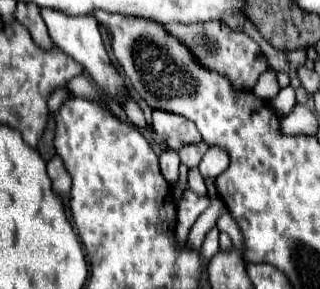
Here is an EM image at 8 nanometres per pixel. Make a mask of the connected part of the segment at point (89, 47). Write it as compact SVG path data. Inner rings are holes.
M47 7L41 9L41 17L43 17L43 21L49 29L49 35L51 35L53 43L59 45L59 49L63 49L63 53L67 53L77 63L81 63L85 67L85 71L95 79L95 83L99 83L99 87L109 95L111 101L119 101L119 95L127 91L125 79L119 75L119 71L109 61L109 55L107 55L103 39L101 39L101 25L97 23L97 19L93 15L69 17L63 11L47 9Z

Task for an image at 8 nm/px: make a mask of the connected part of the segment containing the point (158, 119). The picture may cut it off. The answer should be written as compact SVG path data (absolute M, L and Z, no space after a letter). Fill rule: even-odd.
M153 111L153 129L163 139L165 145L179 149L185 143L199 143L201 133L197 131L195 123L185 119L183 115L167 113L167 111Z

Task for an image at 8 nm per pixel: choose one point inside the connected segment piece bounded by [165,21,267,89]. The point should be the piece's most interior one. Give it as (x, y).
(238, 56)

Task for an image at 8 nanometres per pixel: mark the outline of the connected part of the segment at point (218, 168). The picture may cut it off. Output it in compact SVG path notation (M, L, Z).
M209 147L205 157L199 163L199 171L203 177L215 179L219 173L223 173L229 165L229 155L217 147Z

